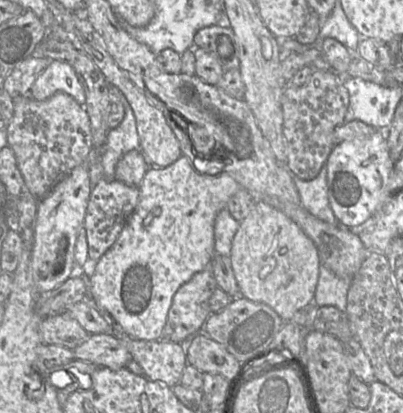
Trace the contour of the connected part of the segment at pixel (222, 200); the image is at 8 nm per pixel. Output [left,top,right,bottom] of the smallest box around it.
[78,155,244,339]

